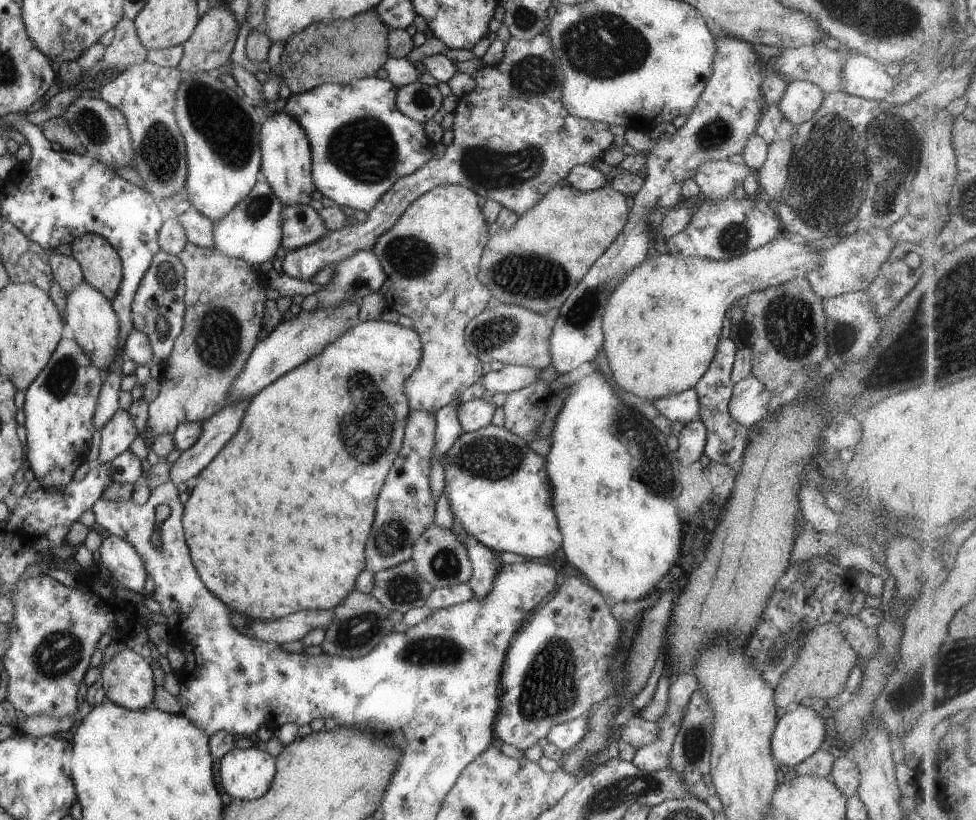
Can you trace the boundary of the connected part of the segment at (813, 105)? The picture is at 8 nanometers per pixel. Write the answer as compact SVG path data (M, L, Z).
M805 80L786 83L779 100L781 116L796 127L805 122L821 106L825 94L811 82Z

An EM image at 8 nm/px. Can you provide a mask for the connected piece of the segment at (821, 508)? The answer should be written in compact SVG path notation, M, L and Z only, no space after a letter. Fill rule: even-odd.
M804 483L797 493L802 517L815 531L834 532L839 524L839 517L834 511L827 509L824 498L815 487Z

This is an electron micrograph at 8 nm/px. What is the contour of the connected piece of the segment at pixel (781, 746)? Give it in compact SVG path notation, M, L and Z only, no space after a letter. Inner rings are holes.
M798 704L777 718L771 735L771 756L778 765L799 764L819 749L825 738L825 721L819 713Z

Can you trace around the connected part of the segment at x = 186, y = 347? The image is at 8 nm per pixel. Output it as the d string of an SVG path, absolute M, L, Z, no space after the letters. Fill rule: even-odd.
M189 241L186 242L186 245L183 246L183 250L176 254L183 264L184 268L184 313L182 316L182 327L179 331L179 334L175 337L171 352L169 356L167 356L166 360L163 362L160 368L160 380L159 383L159 392L155 399L148 404L148 416L146 418L145 426L143 432L139 434L141 440L143 440L147 449L151 448L151 444L153 444L153 440L161 434L170 434L172 435L175 432L175 428L179 426L182 422L193 421L202 423L204 420L207 420L210 416L213 416L216 412L219 412L223 406L227 404L227 392L229 392L229 386L233 384L233 380L235 380L235 376L237 374L241 374L241 370L243 370L243 364L247 358L249 358L249 354L251 354L251 350L258 343L260 337L263 335L262 333L262 314L264 310L264 304L266 301L266 291L269 291L267 286L267 279L265 274L260 274L255 276L255 272L251 270L251 264L249 262L245 262L245 260L236 259L233 257L225 256L225 254L221 254L219 250L214 249L206 249L200 246L195 246L195 244L191 244Z

